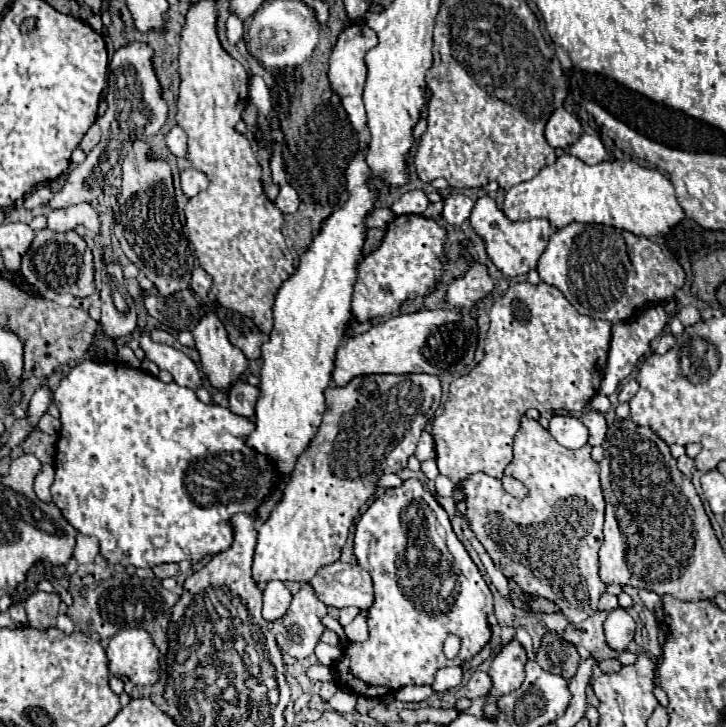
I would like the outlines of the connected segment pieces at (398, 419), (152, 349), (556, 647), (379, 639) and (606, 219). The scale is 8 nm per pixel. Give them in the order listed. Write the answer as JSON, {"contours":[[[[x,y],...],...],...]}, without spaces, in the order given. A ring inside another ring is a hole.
{"contours":[[[[425,373],[355,377],[345,387],[329,387],[325,391],[327,411],[323,415],[319,433],[309,443],[307,451],[297,459],[283,499],[257,529],[259,537],[253,559],[253,579],[257,583],[269,583],[273,579],[307,583],[321,567],[339,559],[355,515],[377,491],[377,477],[385,473],[397,473],[401,467],[407,467],[407,459],[415,453],[423,429],[429,421],[433,421],[435,411],[439,409],[441,391],[443,387],[439,377]]],[[[145,333],[141,335],[139,346],[145,351],[145,357],[151,359],[159,369],[165,369],[173,375],[177,385],[195,389],[201,385],[201,373],[197,365],[181,351],[165,345],[165,343],[155,343],[151,337]]],[[[549,633],[541,639],[541,651],[536,654],[535,661],[545,671],[557,673],[569,681],[575,675],[581,657],[571,643],[563,641],[557,633]]],[[[409,479],[401,487],[385,489],[385,493],[373,501],[373,505],[361,515],[357,523],[353,553],[357,563],[373,577],[375,601],[367,611],[369,639],[365,643],[343,643],[339,665],[345,665],[351,677],[337,679],[345,689],[351,689],[363,697],[381,699],[387,693],[399,691],[407,685],[433,685],[437,669],[459,667],[471,661],[491,639],[487,615],[493,611],[493,595],[477,567],[467,569],[465,573],[459,571],[453,555],[445,545],[445,529],[435,519],[435,513],[425,503],[425,497],[431,497],[431,493],[419,481]],[[447,633],[461,637],[461,651],[455,659],[447,659],[443,655],[443,641]]],[[[561,155],[553,165],[547,165],[539,171],[539,175],[531,181],[519,183],[511,187],[505,195],[503,201],[503,213],[511,221],[527,221],[527,219],[547,219],[555,229],[563,229],[565,225],[577,221],[577,223],[601,223],[617,229],[631,231],[639,237],[653,237],[653,235],[663,235],[671,227],[675,227],[685,215],[683,209],[677,203],[675,191],[671,181],[661,175],[659,171],[645,169],[637,165],[631,159],[621,159],[621,161],[603,161],[597,165],[585,165],[581,159],[573,155]]]]}

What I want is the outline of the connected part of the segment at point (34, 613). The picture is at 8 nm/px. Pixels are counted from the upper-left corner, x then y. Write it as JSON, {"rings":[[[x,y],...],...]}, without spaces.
{"rings":[[[33,593],[25,601],[29,627],[35,629],[49,629],[55,627],[55,617],[59,613],[59,595],[55,593]]]}

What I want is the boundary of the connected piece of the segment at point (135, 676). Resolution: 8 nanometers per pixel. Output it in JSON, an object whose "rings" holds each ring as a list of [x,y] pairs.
{"rings":[[[123,629],[109,639],[107,665],[113,677],[133,685],[151,685],[159,679],[159,651],[143,629]]]}

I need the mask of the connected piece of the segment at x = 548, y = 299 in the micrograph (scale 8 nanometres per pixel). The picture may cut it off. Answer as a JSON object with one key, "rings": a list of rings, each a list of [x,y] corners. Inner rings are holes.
{"rings":[[[517,283],[509,287],[507,293],[493,303],[489,317],[491,325],[485,339],[485,357],[467,375],[453,379],[445,411],[433,421],[431,427],[437,467],[441,475],[453,481],[455,501],[465,499],[461,485],[473,473],[485,473],[497,479],[503,477],[505,467],[513,461],[513,437],[519,431],[521,417],[527,409],[537,409],[541,415],[555,413],[559,409],[581,413],[591,397],[597,395],[607,365],[611,323],[577,313],[563,293],[551,285]]]}

